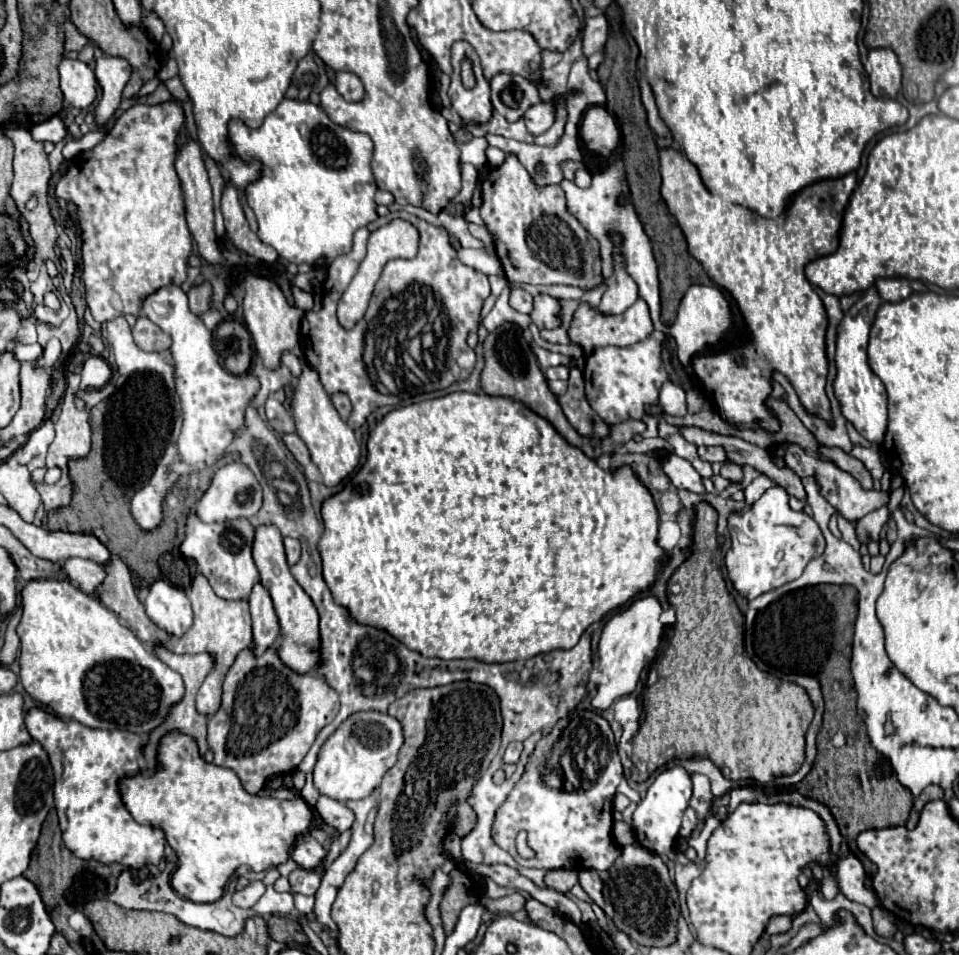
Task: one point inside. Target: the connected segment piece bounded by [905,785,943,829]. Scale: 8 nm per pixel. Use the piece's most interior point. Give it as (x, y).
(932, 792)

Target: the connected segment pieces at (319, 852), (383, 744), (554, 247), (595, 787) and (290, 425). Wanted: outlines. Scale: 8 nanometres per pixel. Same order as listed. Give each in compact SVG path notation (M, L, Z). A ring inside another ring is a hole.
M311 835L301 837L299 839L299 845L295 845L295 849L291 851L291 859L301 869L307 869L307 871L313 871L319 865L323 865L325 857L327 857L327 851Z
M363 711L351 715L323 743L319 751L319 759L313 771L317 791L335 801L351 801L371 795L379 787L383 775L397 763L401 745L403 727L395 717L379 711Z
M507 155L505 163L495 167L485 181L481 183L481 193L483 193L483 203L479 207L481 217L487 225L487 229L493 235L495 241L495 251L497 257L503 265L505 277L511 283L541 283L541 285L573 285L583 291L593 289L601 285L601 257L599 257L599 245L597 241L571 217L565 205L563 189L559 185L537 185L531 181L531 175L527 169L519 163L517 155Z
M573 711L571 719L559 719L555 727L537 741L527 759L525 773L495 813L493 841L509 851L523 867L547 871L569 867L573 867L573 871L609 869L611 861L619 857L619 847L611 839L611 815L613 795L621 777L623 769L609 723L597 711ZM589 755L593 755L593 759L587 759ZM563 759L565 765L575 765L575 785L569 785L559 769ZM519 831L527 831L531 849L535 851L533 859L521 859L515 851L515 837Z
M269 397L269 399L267 399L265 411L267 411L267 419L269 419L271 427L273 427L277 433L293 433L293 431L295 431L293 417L289 415L289 411L287 411L275 397Z

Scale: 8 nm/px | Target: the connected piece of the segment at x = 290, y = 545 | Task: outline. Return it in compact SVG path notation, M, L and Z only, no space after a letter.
M287 537L287 539L285 539L285 551L287 551L287 561L289 561L289 565L295 565L295 563L299 561L299 557L301 557L301 545L299 545L299 541Z

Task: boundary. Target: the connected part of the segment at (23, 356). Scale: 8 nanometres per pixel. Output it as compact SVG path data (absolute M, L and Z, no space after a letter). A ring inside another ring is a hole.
M34 343L31 345L17 345L13 350L15 358L20 361L32 361L41 355L43 348L40 344Z

